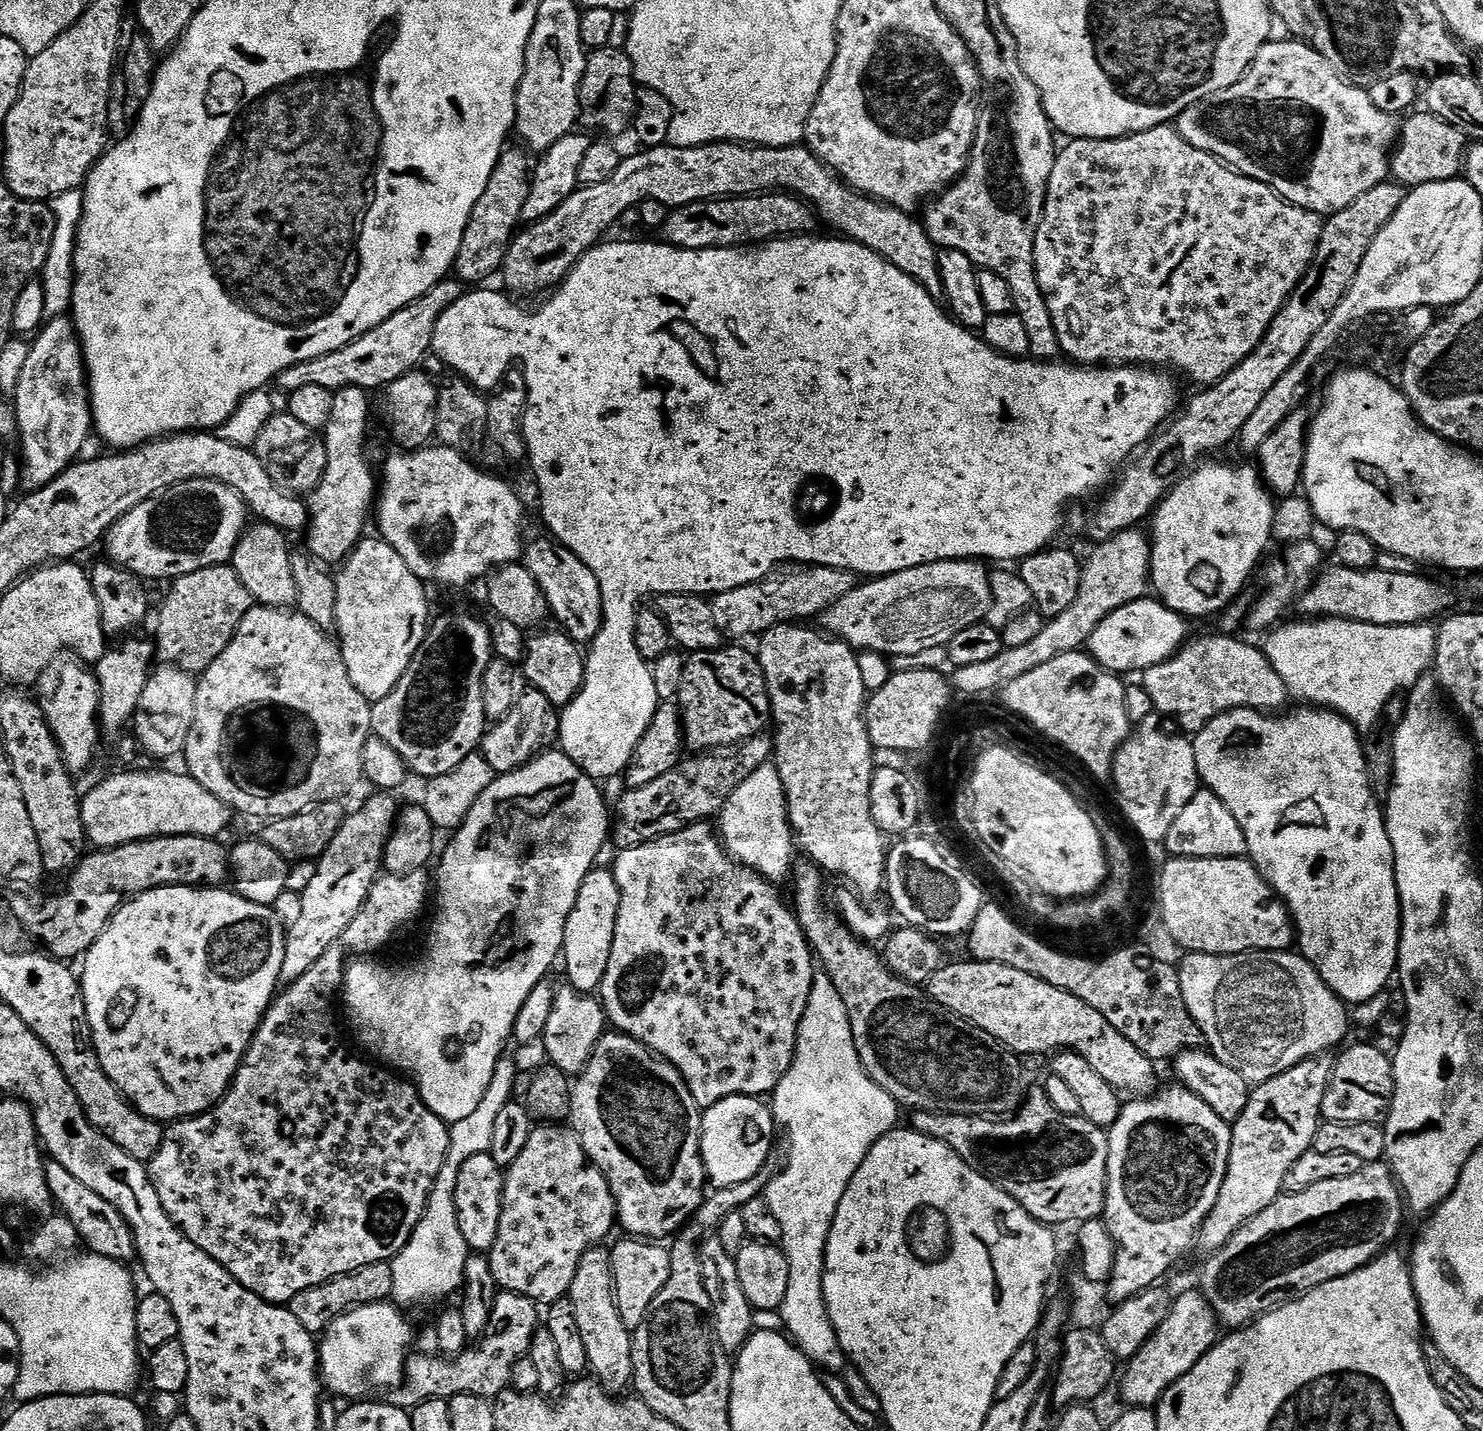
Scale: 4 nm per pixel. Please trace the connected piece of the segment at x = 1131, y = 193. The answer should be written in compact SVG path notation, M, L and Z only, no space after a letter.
M1166 124L1113 140L1069 139L1067 143L1056 154L1034 246L1038 282L1054 322L1061 353L1069 361L1085 366L1151 366L1157 370L1181 372L1200 384L1196 386L1218 383L1255 350L1258 342L1262 342L1270 322L1274 322L1278 310L1282 310L1290 294L1300 285L1301 278L1308 273L1324 229L1321 217L1284 200L1270 186L1229 168L1206 150L1190 146L1179 130Z

